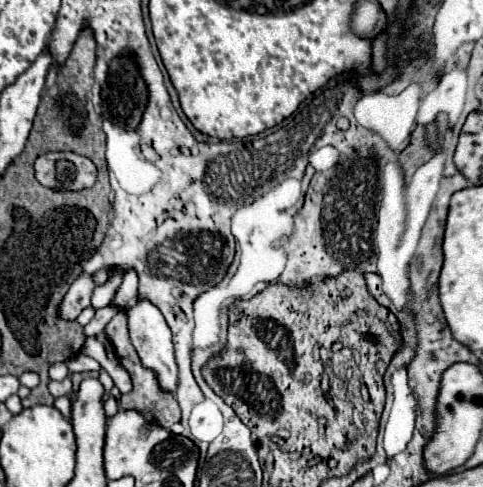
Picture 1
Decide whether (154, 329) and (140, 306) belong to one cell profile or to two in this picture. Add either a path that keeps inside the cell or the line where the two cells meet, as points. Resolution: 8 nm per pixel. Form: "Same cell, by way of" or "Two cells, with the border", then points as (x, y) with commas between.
Same cell, by way of (150, 318)

